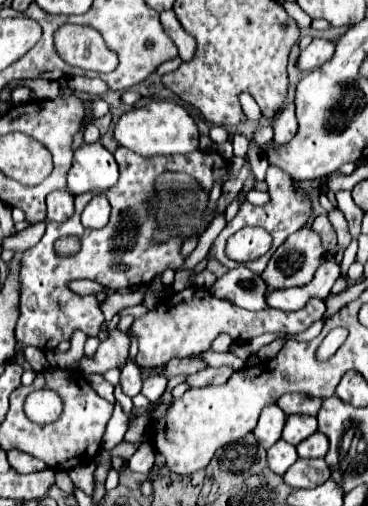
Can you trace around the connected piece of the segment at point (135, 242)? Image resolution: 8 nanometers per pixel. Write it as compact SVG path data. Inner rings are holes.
M118 147L114 159L120 167L120 179L114 187L104 191L112 205L110 223L104 229L86 229L80 223L80 213L86 203L94 197L92 191L76 195L74 215L64 223L48 221L44 237L36 247L22 253L22 269L20 269L20 319L16 323L16 351L32 345L38 349L54 349L58 343L68 341L74 329L82 329L86 335L96 335L100 325L104 323L104 315L98 315L98 301L92 297L76 295L68 289L68 283L74 279L90 279L100 283L102 287L116 291L128 285L146 285L160 271L172 267L178 269L184 263L180 255L182 239L170 239L166 243L154 243L152 231L156 227L156 193L152 189L154 177L164 171L184 171L192 177L198 177L206 191L212 189L214 183L214 157L210 151L192 151L188 155L154 155L142 157L134 151ZM60 237L78 237L80 251L72 257L60 257L54 249L56 239ZM122 261L130 269L126 273L112 271L112 263ZM48 269L52 271L44 271Z

